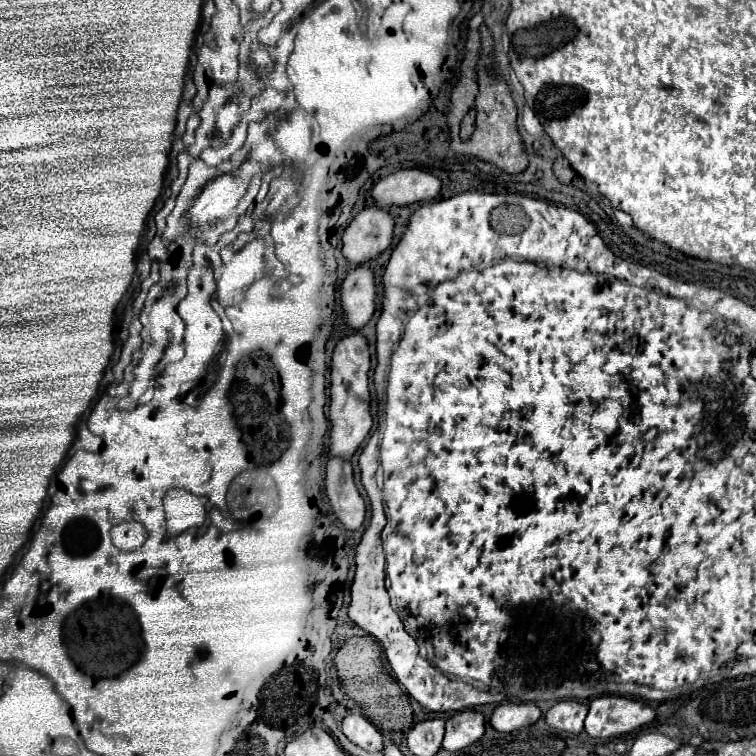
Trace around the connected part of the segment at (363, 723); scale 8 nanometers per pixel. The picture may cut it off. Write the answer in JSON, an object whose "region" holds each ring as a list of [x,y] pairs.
{"region":[[[350,713],[348,717],[344,717],[342,731],[352,743],[356,743],[358,747],[362,747],[370,753],[384,749],[382,733],[360,713]]]}

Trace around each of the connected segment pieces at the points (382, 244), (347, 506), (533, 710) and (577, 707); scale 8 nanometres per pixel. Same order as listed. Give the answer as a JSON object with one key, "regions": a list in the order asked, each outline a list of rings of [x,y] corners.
{"regions":[[[[376,205],[362,209],[344,229],[342,253],[354,267],[362,261],[378,257],[390,247],[394,235],[394,219],[386,209]]],[[[332,457],[328,461],[326,495],[336,517],[342,521],[346,529],[358,529],[364,523],[366,505],[356,489],[350,461],[340,457]]],[[[518,703],[518,705],[500,705],[496,707],[490,723],[496,731],[508,733],[524,729],[540,719],[540,709],[534,703]]],[[[558,701],[548,713],[546,713],[546,723],[558,731],[566,733],[580,733],[584,729],[584,719],[586,719],[588,707],[576,701]]]]}

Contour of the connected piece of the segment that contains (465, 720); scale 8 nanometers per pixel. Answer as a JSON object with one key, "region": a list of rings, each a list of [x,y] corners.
{"region":[[[460,711],[454,713],[446,723],[444,749],[462,751],[476,743],[486,731],[486,719],[478,711]]]}

